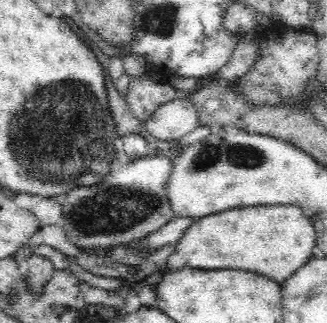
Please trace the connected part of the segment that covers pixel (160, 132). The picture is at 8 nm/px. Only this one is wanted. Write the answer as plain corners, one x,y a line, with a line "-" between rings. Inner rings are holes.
179,95
161,105
144,125
153,139
177,145
181,138
199,126
199,122
194,104
184,95

